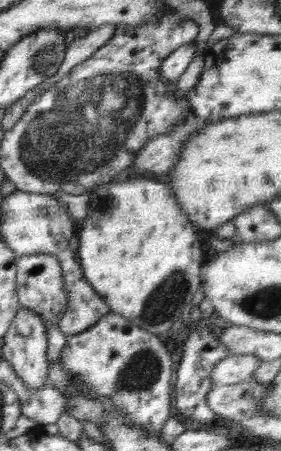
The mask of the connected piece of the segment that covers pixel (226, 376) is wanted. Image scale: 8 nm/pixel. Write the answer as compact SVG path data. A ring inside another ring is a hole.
M230 354L226 359L214 365L212 383L218 386L235 384L252 378L252 373L260 367L262 359L252 355Z

